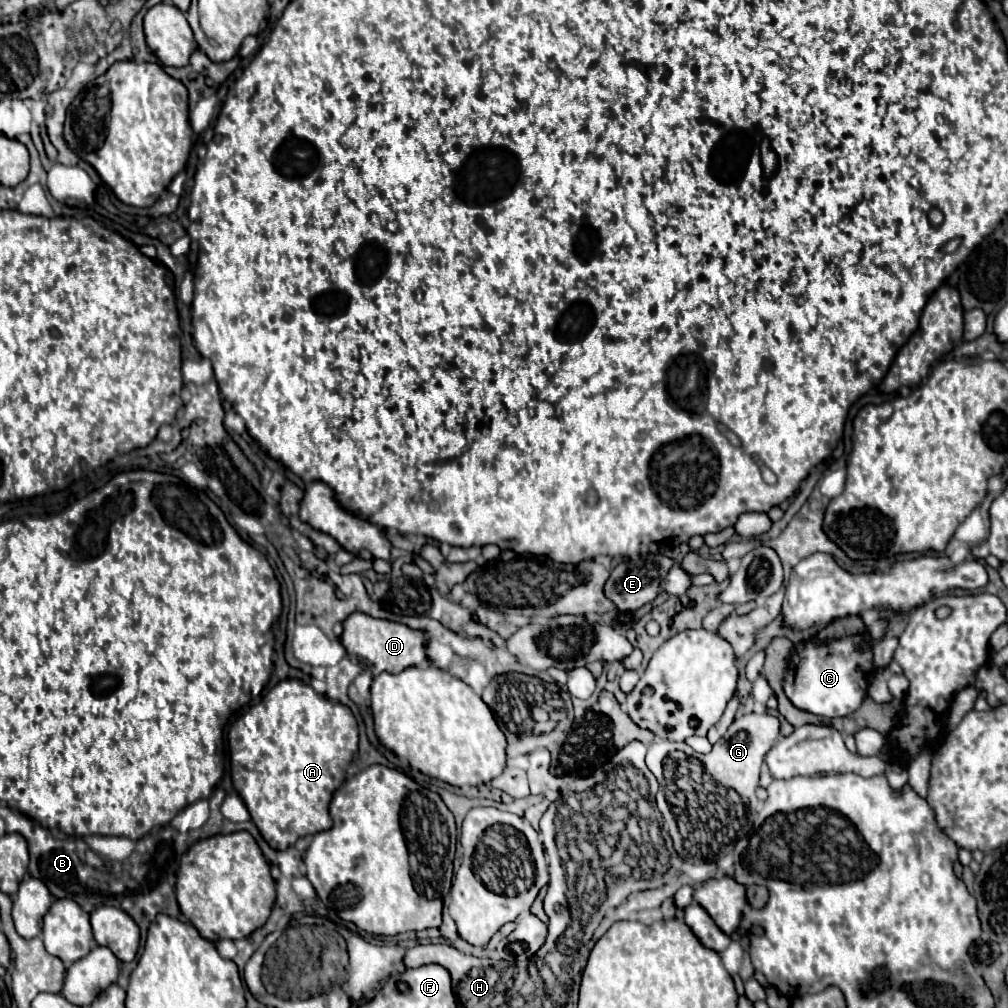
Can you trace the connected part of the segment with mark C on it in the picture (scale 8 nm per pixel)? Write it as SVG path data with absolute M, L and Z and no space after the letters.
M846 637L828 643L802 641L790 657L784 693L798 709L824 717L844 717L862 705L872 673L872 649L866 637Z

